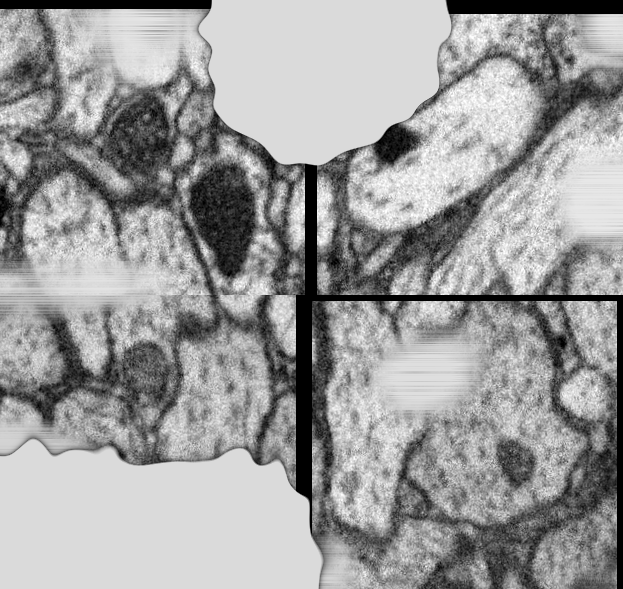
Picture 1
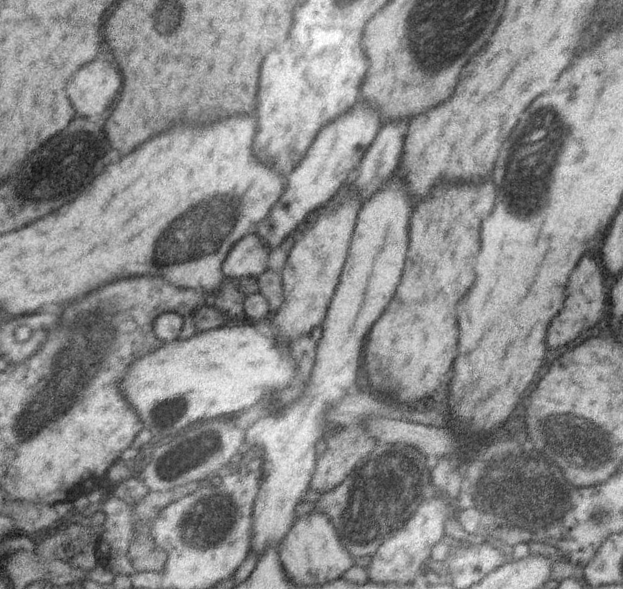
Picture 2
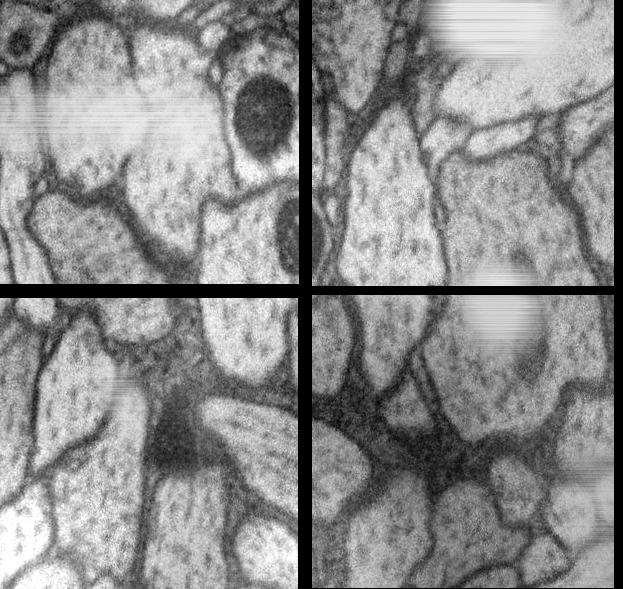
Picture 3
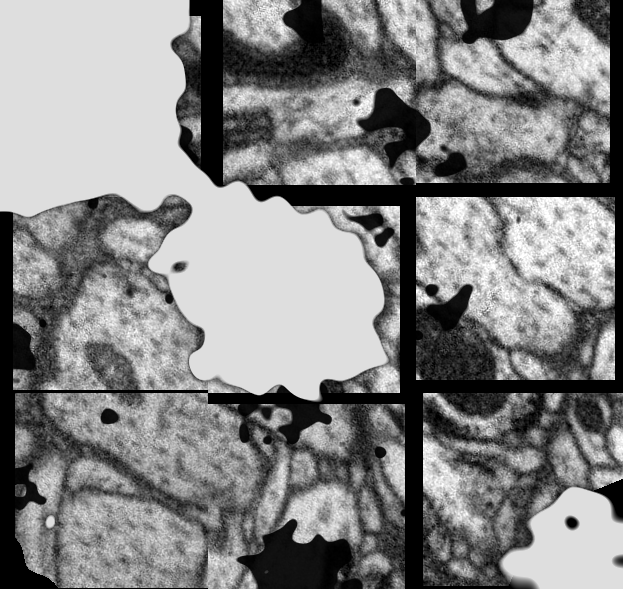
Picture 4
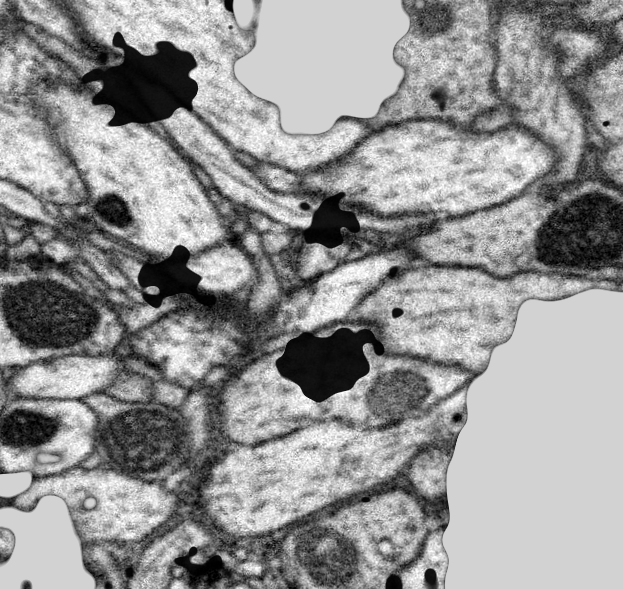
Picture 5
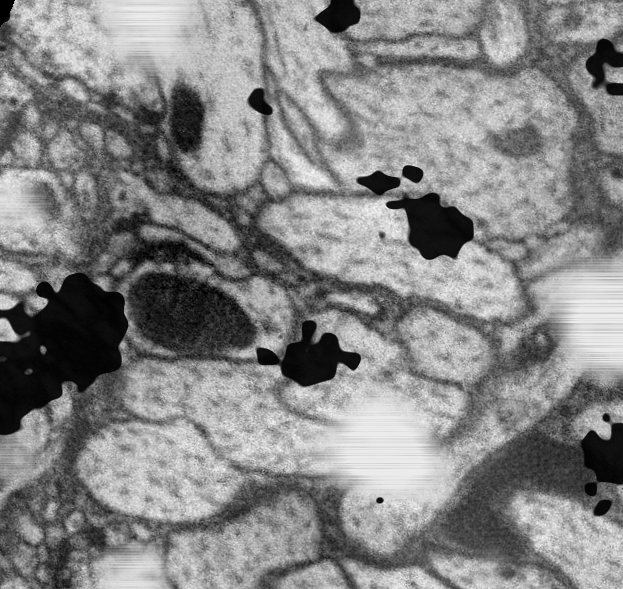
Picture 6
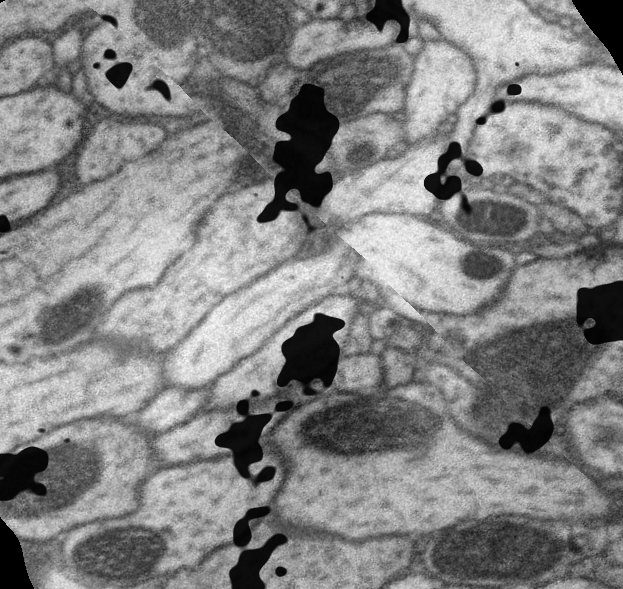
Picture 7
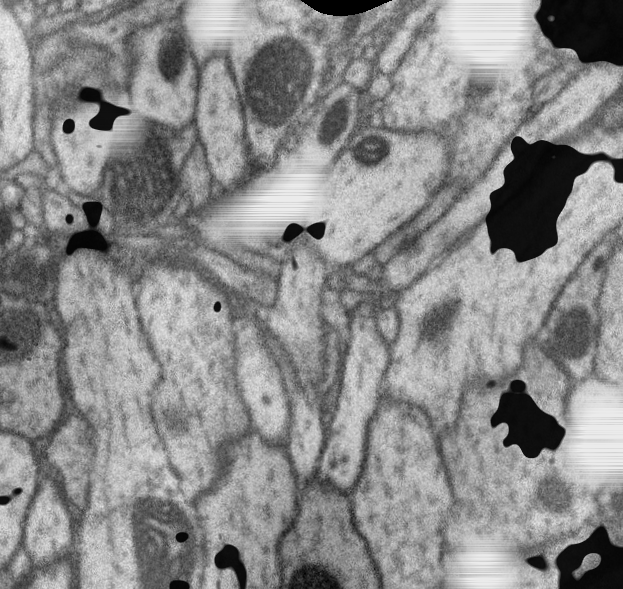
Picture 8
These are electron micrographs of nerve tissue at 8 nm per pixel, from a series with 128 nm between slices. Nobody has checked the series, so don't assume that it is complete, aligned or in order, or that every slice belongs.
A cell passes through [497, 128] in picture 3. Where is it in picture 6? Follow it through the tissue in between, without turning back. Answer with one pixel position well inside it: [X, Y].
[303, 173]

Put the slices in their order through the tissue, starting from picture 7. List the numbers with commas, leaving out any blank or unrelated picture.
7, 2, 8, 5, 1, 6, 4, 3

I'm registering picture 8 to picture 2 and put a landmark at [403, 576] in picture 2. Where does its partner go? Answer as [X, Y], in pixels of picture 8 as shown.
[81, 135]

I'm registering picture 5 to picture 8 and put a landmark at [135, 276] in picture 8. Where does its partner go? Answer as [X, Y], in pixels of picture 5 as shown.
[264, 440]

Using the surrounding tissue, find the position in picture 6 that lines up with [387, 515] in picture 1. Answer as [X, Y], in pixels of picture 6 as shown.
[542, 285]

